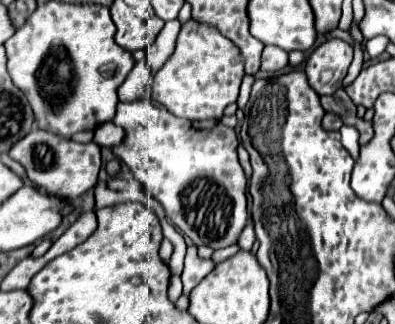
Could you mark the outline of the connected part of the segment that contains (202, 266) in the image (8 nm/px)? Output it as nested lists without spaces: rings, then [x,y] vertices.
[[[190,245],[186,251],[186,265],[182,271],[182,283],[184,283],[184,295],[188,295],[200,279],[206,277],[206,273],[210,273],[214,267],[214,263],[210,259],[200,259],[196,255],[196,245]]]

